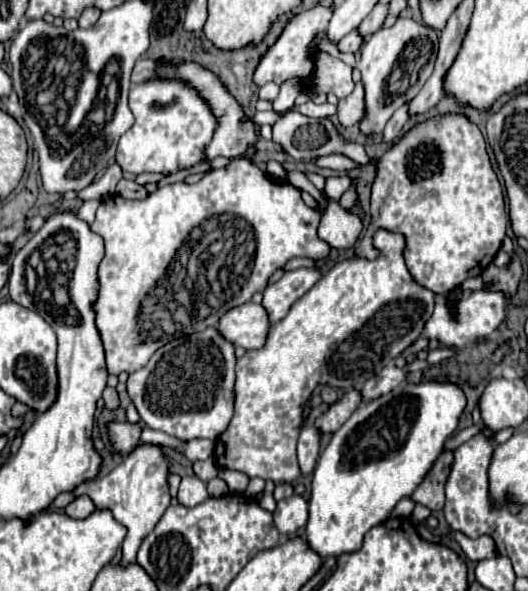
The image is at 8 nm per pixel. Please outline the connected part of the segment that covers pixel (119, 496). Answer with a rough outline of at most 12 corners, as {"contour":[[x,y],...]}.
{"contour":[[141,444],[105,478],[83,482],[127,528],[121,564],[169,506],[163,446]]}

